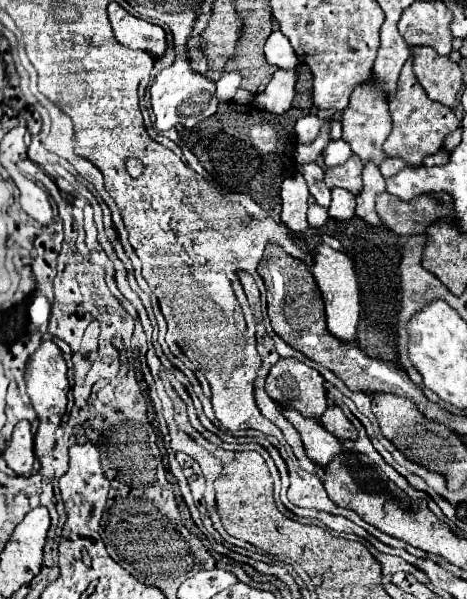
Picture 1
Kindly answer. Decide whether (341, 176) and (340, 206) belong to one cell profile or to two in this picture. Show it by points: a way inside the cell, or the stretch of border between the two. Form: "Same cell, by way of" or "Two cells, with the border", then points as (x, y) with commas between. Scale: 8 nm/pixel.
Two cells, with the border (331, 190), (335, 187), (338, 187), (346, 189), (350, 191), (350, 193), (353, 193), (355, 196), (357, 196)

